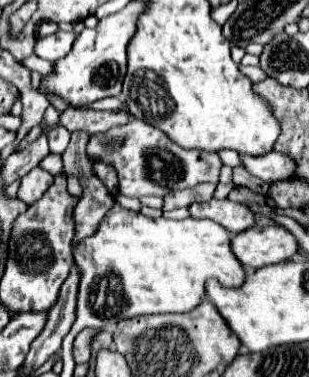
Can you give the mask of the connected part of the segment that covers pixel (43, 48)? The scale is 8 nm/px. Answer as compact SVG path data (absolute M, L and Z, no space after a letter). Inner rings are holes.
M57 31L55 35L37 39L35 43L35 55L47 59L47 61L59 61L63 59L63 55L67 55L67 51L71 51L75 41L75 33L73 31Z

